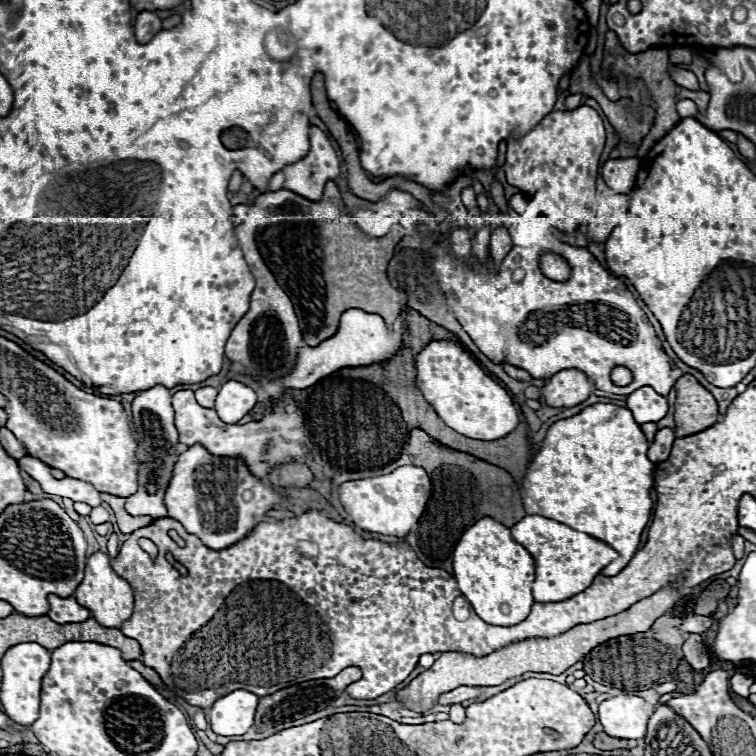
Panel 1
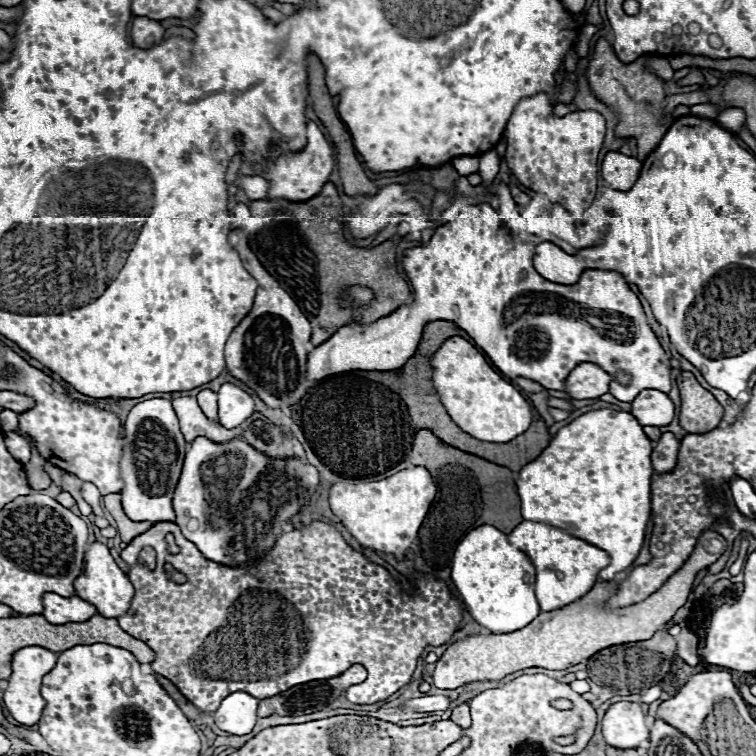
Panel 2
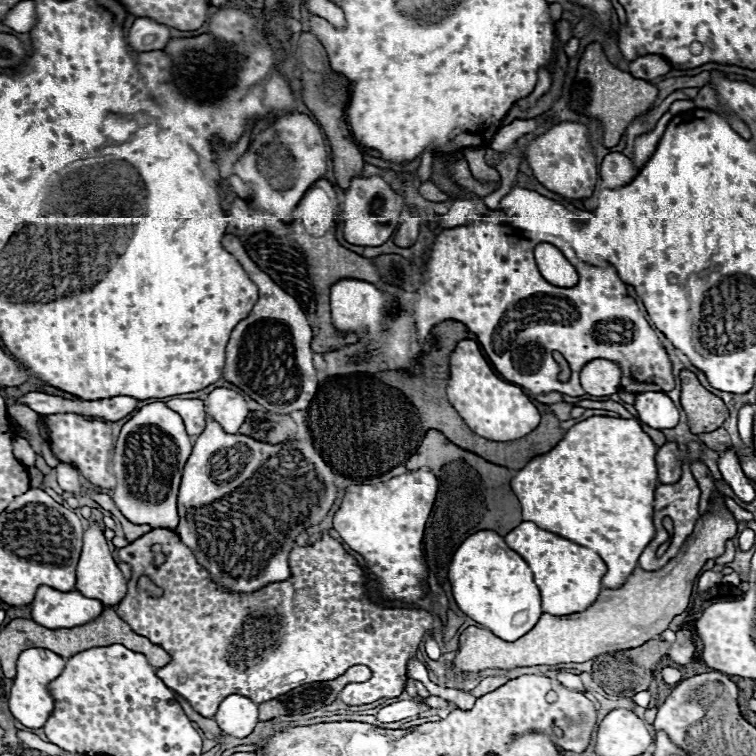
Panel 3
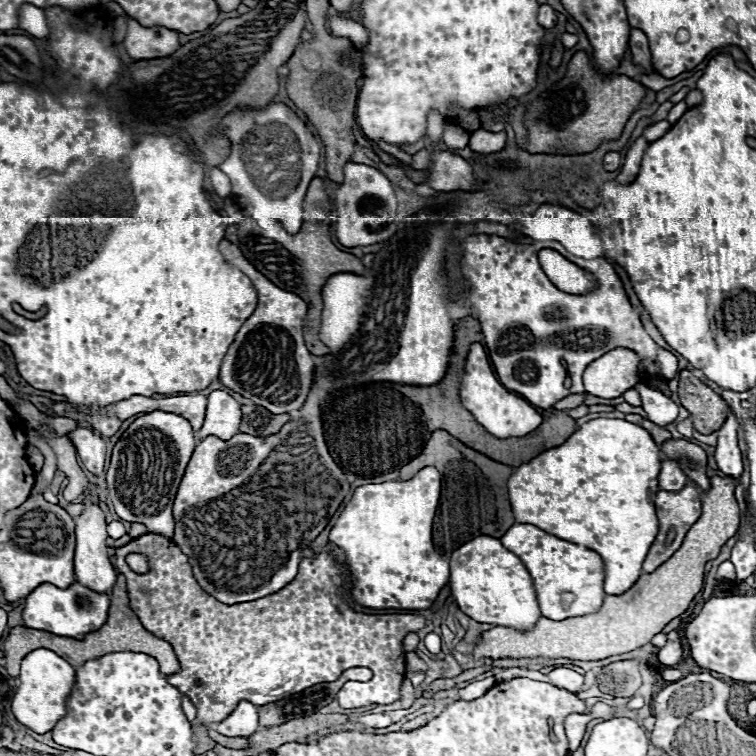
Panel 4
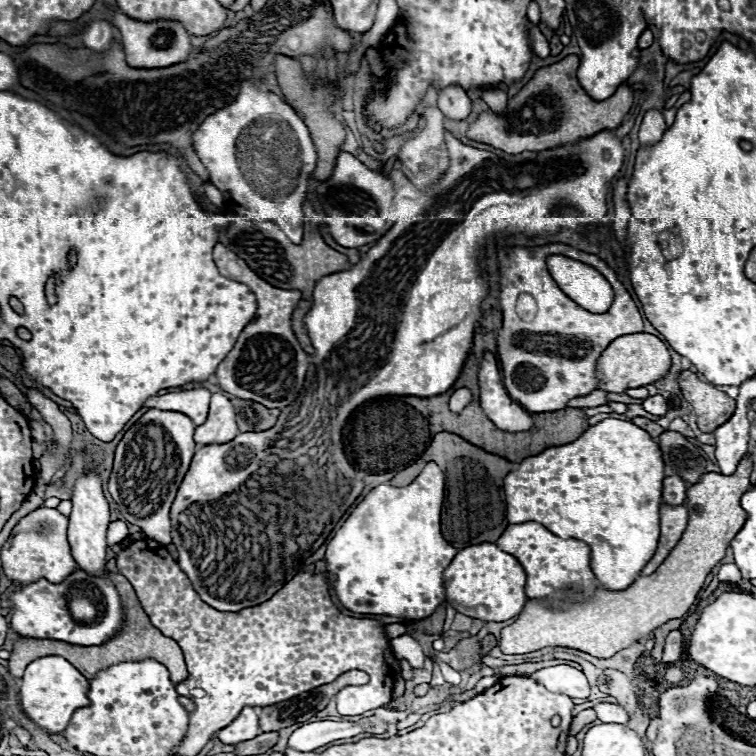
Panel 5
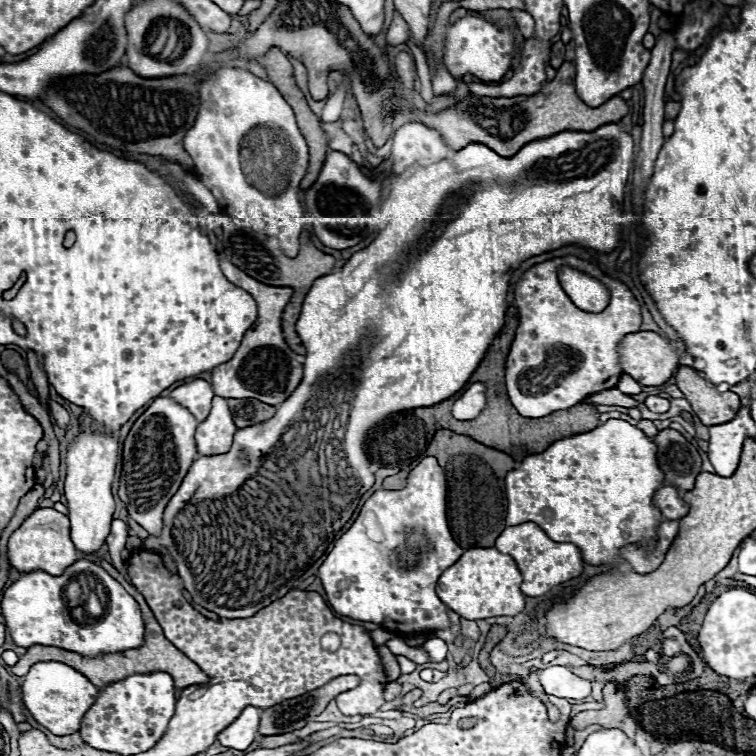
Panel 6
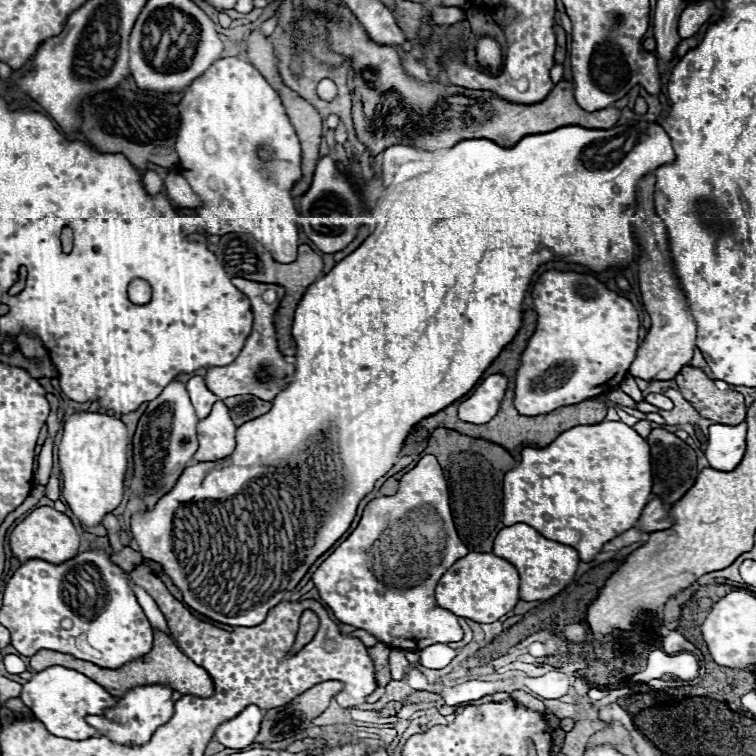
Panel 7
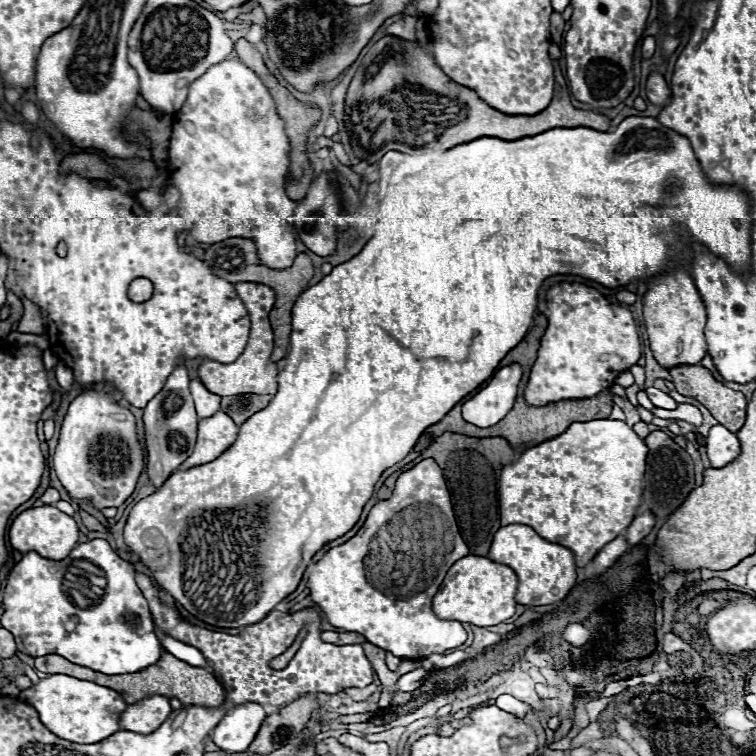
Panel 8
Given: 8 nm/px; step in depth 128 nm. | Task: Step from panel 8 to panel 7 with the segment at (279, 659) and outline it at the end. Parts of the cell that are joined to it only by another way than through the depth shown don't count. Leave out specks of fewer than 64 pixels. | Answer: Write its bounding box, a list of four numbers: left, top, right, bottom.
[288,610,318,656]

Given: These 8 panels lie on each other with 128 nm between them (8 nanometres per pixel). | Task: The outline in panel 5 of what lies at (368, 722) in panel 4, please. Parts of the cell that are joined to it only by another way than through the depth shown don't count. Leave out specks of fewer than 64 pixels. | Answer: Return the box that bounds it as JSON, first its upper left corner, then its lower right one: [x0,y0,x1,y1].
[288,720,364,752]

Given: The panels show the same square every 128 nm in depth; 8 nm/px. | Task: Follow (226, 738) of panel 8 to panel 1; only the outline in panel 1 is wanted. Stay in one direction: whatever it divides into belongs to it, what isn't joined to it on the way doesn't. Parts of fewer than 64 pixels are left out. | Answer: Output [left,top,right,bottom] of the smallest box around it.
[210,690,258,736]

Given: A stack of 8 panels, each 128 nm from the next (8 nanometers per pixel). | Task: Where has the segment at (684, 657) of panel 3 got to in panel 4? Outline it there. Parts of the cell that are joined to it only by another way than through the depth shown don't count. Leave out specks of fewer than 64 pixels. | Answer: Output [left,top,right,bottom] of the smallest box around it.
[658,632,682,666]

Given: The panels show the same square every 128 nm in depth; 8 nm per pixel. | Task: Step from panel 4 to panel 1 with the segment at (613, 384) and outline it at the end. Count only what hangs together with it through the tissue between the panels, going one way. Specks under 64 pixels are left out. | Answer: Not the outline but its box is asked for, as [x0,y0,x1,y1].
[540,370,596,406]

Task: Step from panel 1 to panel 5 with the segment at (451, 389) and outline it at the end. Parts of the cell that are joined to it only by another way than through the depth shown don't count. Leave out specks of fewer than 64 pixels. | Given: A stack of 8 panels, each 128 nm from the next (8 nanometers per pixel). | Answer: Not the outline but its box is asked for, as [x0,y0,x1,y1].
[478,352,532,432]

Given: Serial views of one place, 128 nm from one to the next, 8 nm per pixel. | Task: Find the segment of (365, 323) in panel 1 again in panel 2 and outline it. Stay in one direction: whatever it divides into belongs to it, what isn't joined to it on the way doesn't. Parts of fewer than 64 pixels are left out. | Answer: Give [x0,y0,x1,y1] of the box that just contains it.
[308,210,670,402]

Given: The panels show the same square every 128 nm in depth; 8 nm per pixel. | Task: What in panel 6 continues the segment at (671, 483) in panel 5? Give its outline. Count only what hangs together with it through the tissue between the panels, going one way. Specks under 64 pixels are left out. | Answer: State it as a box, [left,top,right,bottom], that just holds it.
[654,486,688,520]

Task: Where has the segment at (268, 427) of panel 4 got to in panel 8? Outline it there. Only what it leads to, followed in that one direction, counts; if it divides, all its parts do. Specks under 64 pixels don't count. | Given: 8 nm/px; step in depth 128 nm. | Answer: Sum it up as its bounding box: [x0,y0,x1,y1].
[220,394,270,426]

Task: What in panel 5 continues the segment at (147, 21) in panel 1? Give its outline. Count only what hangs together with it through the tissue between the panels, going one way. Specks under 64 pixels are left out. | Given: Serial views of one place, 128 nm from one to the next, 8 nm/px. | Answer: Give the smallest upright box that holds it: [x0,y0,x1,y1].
[112,12,194,68]

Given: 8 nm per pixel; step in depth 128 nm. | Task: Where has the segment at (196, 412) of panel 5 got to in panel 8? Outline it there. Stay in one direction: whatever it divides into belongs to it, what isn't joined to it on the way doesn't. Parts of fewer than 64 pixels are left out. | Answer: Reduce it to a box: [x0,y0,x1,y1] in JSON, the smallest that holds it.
[190,380,220,418]

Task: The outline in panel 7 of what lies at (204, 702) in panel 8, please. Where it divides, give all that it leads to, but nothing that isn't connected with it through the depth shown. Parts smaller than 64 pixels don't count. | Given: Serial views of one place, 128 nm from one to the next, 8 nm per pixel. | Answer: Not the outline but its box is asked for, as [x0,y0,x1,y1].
[28,632,214,698]

